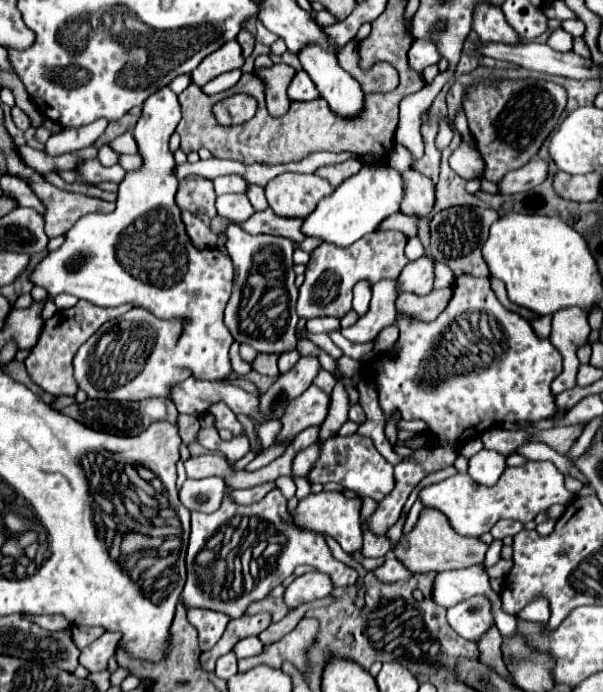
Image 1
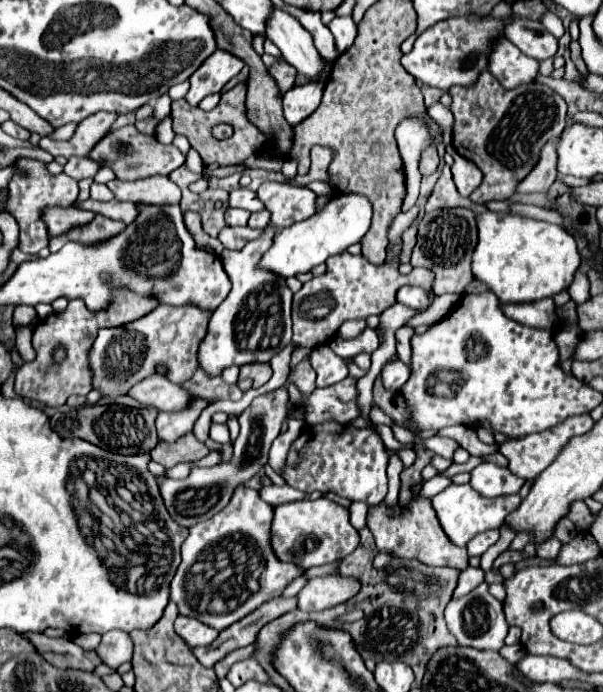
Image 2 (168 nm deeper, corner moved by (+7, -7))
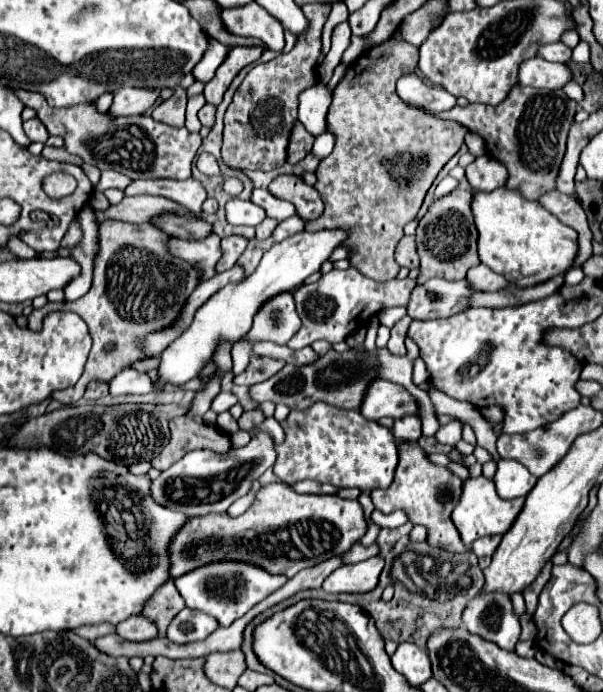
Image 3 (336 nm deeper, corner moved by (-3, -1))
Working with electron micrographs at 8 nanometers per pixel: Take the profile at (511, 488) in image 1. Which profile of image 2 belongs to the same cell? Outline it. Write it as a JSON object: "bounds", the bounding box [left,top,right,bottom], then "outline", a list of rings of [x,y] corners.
{"bounds":[432,485,520,547],"outline":[[[450,485],[436,497],[432,497],[432,505],[438,513],[440,525],[450,537],[450,541],[458,547],[464,547],[472,537],[486,529],[498,529],[506,515],[516,511],[520,507],[520,495],[506,495],[506,497],[496,497],[496,499],[486,499],[478,495],[470,485]]]}

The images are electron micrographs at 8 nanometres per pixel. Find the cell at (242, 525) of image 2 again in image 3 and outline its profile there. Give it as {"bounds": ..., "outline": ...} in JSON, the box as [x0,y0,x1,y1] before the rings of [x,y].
{"bounds":[174,561,288,627],"outline":[[[212,561],[206,565],[200,565],[192,569],[190,573],[184,573],[174,579],[176,589],[186,601],[186,607],[208,613],[218,619],[222,627],[232,625],[236,619],[240,619],[246,611],[250,611],[256,603],[266,599],[270,593],[280,589],[288,581],[286,575],[274,575],[268,573],[264,567],[258,567],[254,563],[246,561]]]}

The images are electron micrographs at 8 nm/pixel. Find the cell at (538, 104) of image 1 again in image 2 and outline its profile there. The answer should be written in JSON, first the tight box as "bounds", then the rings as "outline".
{"bounds":[450,71,566,203],"outline":[[[484,71],[472,87],[452,87],[450,93],[452,93],[450,109],[454,115],[452,143],[462,157],[476,163],[478,169],[484,173],[482,185],[470,195],[470,199],[476,203],[488,203],[488,201],[502,201],[512,197],[516,193],[518,183],[536,167],[544,143],[556,139],[564,131],[566,127],[564,99],[542,83],[530,83],[508,91],[498,83],[494,75],[490,75],[490,71]]]}

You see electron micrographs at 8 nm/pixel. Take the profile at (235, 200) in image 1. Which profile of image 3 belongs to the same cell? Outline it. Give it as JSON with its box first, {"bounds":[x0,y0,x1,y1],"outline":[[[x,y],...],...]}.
{"bounds":[226,199,266,227],"outline":[[[230,199],[226,203],[226,217],[232,225],[252,225],[252,227],[256,227],[266,217],[266,213],[264,213],[264,209],[260,209],[252,201]]]}

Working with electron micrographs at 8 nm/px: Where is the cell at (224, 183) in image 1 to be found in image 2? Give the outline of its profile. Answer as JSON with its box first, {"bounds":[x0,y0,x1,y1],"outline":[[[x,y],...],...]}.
{"bounds":[230,187,264,213],"outline":[[[240,187],[240,189],[234,189],[230,193],[230,207],[240,207],[240,209],[246,209],[246,211],[254,213],[254,211],[262,211],[264,203],[256,197],[254,191],[250,191],[246,187]]]}

